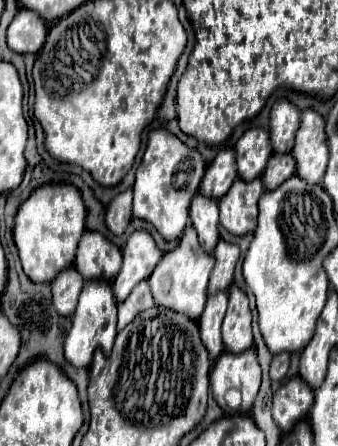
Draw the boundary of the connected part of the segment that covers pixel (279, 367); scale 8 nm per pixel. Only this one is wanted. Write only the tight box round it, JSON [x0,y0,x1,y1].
[270,354,290,382]

